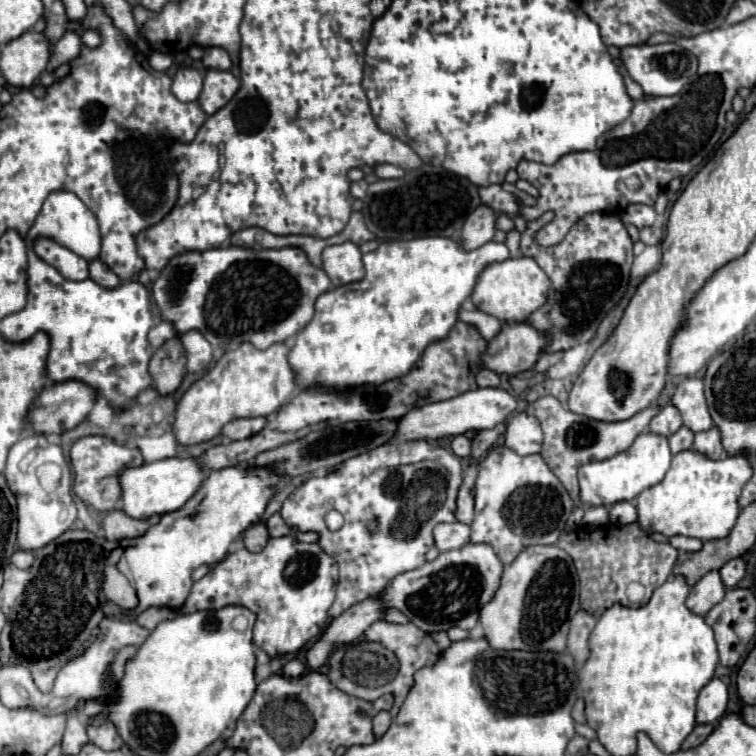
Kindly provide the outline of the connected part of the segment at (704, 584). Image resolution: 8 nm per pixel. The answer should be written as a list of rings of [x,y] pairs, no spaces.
[[[716,570],[708,572],[698,584],[694,584],[690,588],[686,606],[690,612],[694,612],[698,616],[706,616],[706,612],[710,612],[710,608],[724,598],[724,592],[726,592],[726,588],[724,588],[718,572]]]

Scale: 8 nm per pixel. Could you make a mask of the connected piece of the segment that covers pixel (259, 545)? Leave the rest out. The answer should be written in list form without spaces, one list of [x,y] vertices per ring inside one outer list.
[[[258,522],[258,524],[252,524],[246,532],[244,532],[244,546],[250,550],[250,552],[260,552],[266,542],[268,542],[268,530],[266,530],[266,524]]]

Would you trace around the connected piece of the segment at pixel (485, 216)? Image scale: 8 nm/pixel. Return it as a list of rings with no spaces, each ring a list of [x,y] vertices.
[[[478,206],[462,226],[462,234],[458,238],[462,250],[476,250],[482,244],[490,242],[494,236],[494,220],[496,212],[488,206]]]

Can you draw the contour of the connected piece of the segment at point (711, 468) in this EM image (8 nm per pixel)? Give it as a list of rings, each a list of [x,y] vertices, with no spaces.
[[[694,450],[680,452],[672,458],[672,466],[664,480],[654,488],[644,490],[636,498],[638,526],[646,536],[652,536],[654,532],[668,538],[680,534],[698,540],[716,540],[728,536],[740,512],[738,496],[750,476],[750,460],[744,454],[710,460]]]

